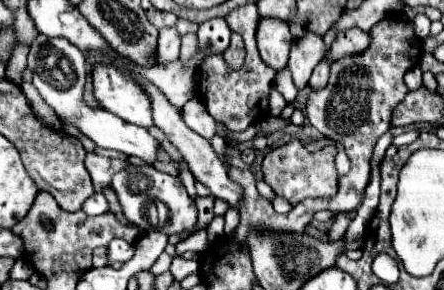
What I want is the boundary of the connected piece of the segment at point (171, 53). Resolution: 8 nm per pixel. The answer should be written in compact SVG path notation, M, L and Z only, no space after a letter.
M161 29L159 45L157 45L157 63L165 65L169 61L177 61L179 57L179 33L177 29Z

